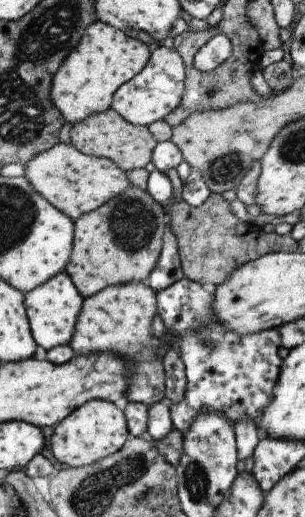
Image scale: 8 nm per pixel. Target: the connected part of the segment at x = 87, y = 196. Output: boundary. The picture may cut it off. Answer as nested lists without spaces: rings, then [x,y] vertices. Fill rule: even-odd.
[[[58,142],[29,158],[23,166],[23,177],[31,188],[72,220],[98,208],[130,185],[124,172],[111,160],[82,154],[70,143]]]

